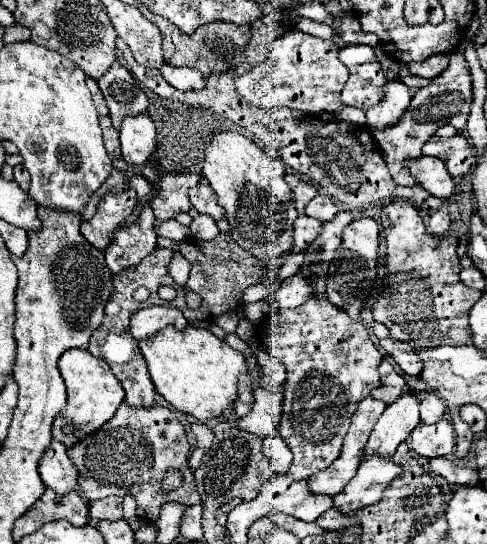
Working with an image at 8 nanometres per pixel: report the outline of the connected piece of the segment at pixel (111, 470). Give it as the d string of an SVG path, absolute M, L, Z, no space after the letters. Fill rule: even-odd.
M125 402L119 406L115 416L99 430L89 434L85 440L75 444L73 448L67 450L69 458L77 464L79 468L79 478L81 478L81 492L85 500L99 500L107 496L123 496L125 492L131 492L137 498L137 516L147 522L155 522L159 518L159 510L165 502L169 500L179 500L186 506L201 503L201 495L194 484L194 472L186 467L182 469L183 482L180 488L172 492L163 492L163 478L173 466L187 466L187 452L189 452L189 442L185 436L185 428L177 420L177 412L163 408L163 406L153 406L153 408L131 408Z

